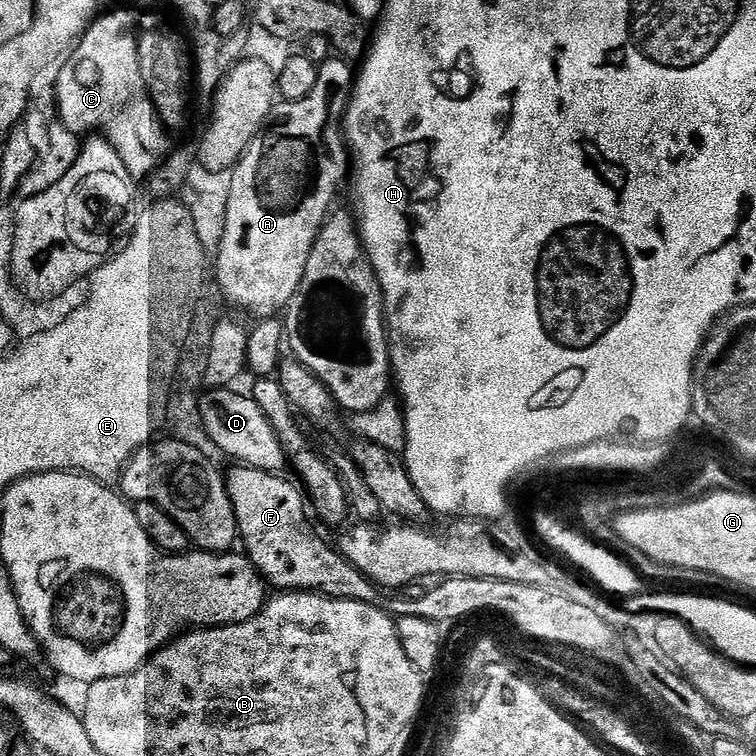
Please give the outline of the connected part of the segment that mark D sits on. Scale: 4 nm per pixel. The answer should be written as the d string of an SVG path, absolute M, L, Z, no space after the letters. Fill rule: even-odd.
M231 387L214 388L201 395L203 435L206 434L212 439L212 444L218 451L225 452L230 459L236 460L232 462L239 462L241 465L257 468L263 472L279 473L284 460L286 464L286 448L270 426L267 411L264 408L260 409L258 401L232 391L236 390Z

